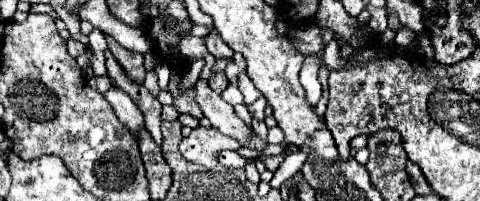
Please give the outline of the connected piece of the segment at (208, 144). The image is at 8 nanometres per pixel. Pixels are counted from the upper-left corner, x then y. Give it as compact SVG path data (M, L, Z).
M198 126L188 138L180 142L180 154L204 168L214 168L218 164L217 154L222 150L238 150L240 144L232 138L220 134L216 128Z

